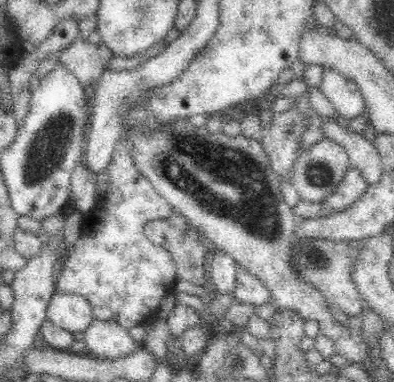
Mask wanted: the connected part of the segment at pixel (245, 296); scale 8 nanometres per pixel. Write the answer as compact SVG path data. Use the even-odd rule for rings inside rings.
M241 265L237 266L236 283L233 290L236 300L241 304L251 304L255 307L269 304L269 302L273 304L271 291Z

